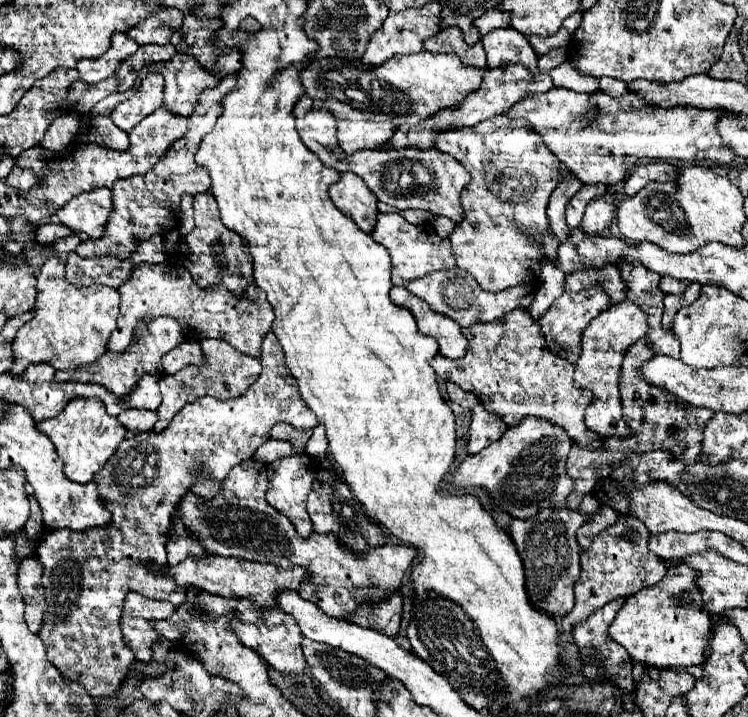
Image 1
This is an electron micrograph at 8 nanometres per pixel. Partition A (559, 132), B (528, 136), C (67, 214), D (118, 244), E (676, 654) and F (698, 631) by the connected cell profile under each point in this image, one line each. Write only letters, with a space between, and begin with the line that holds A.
A
B
C
D
E F

